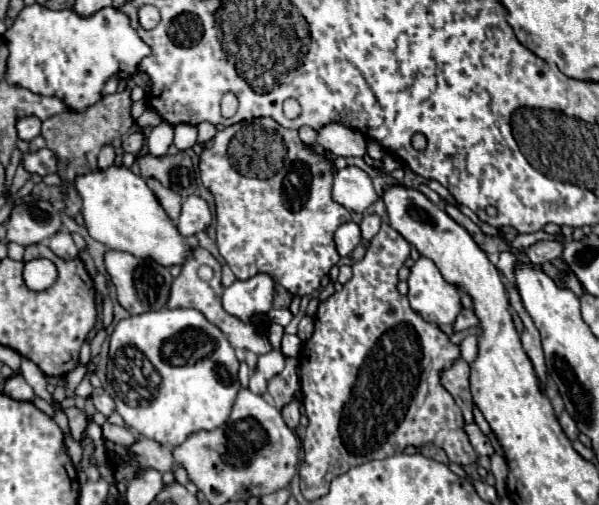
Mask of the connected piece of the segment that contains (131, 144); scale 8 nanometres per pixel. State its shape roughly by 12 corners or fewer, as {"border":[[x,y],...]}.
{"border":[[142,133],[128,135],[122,143],[126,153],[140,153],[144,145]]}

